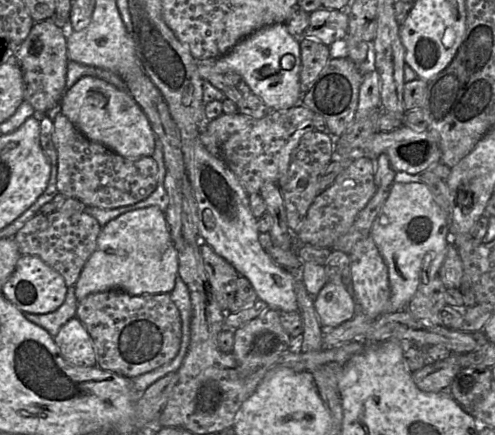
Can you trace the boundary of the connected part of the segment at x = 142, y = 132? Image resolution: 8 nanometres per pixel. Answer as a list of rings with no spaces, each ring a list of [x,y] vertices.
[[[93,76],[79,79],[60,101],[62,113],[90,141],[99,143],[128,159],[140,159],[152,156],[155,149],[156,135],[141,107],[129,91],[123,91],[114,85]]]

